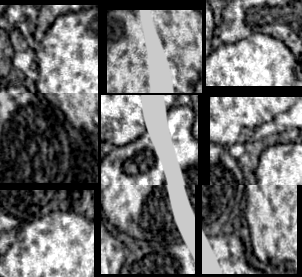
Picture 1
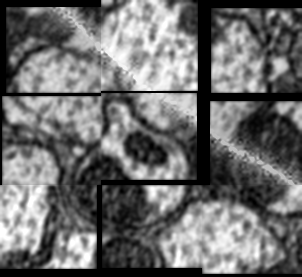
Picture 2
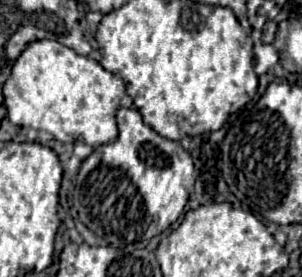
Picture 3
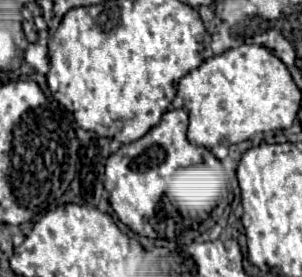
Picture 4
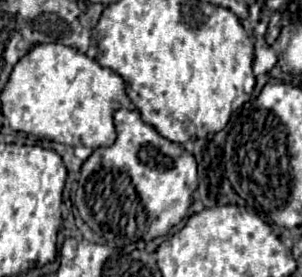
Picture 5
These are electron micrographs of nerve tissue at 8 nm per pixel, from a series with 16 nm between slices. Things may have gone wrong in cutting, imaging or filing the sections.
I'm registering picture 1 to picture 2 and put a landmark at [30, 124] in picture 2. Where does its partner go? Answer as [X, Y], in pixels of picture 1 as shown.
[282, 125]

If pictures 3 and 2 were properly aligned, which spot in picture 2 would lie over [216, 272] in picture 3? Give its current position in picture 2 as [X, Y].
[217, 269]

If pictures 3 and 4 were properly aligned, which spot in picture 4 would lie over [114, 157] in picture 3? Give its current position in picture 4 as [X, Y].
[190, 158]

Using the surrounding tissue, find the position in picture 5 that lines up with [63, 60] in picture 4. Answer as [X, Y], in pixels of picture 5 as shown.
[239, 61]

